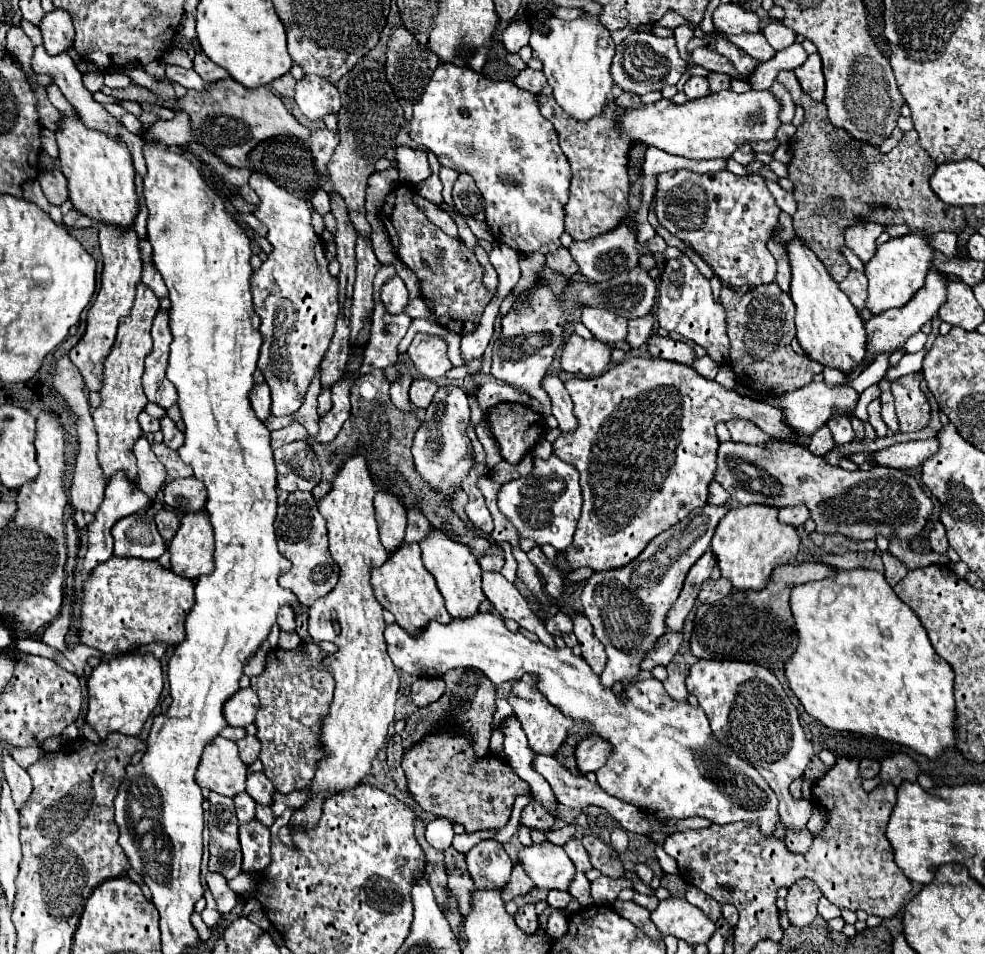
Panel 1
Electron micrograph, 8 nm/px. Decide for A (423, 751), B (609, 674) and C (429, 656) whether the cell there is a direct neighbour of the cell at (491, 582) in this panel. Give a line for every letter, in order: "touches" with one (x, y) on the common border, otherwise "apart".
A: apart
B: apart
C: touches (548, 645)

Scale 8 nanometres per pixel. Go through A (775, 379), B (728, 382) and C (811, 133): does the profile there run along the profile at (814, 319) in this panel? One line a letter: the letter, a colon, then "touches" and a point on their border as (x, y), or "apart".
A: touches (795, 313)
B: apart
C: touches (818, 258)

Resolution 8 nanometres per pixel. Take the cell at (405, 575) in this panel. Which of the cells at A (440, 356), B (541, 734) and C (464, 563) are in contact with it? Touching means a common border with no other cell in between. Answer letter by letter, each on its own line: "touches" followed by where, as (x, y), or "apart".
A: apart
B: apart
C: touches (434, 580)

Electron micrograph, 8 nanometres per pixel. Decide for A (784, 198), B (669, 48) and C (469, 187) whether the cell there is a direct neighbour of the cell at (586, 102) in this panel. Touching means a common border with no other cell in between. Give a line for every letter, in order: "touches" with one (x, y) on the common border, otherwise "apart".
A: apart
B: touches (611, 65)
C: apart

